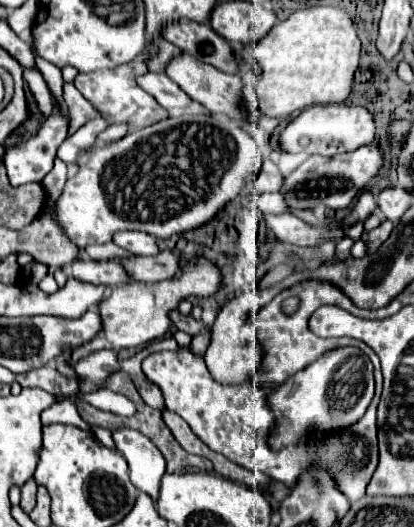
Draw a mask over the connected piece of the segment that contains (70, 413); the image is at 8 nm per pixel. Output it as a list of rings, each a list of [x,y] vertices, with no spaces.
[[[69,396],[65,400],[53,402],[47,410],[43,410],[41,422],[43,424],[73,424],[73,426],[89,430],[89,426],[81,420],[81,416],[77,412],[77,398],[79,396]]]

